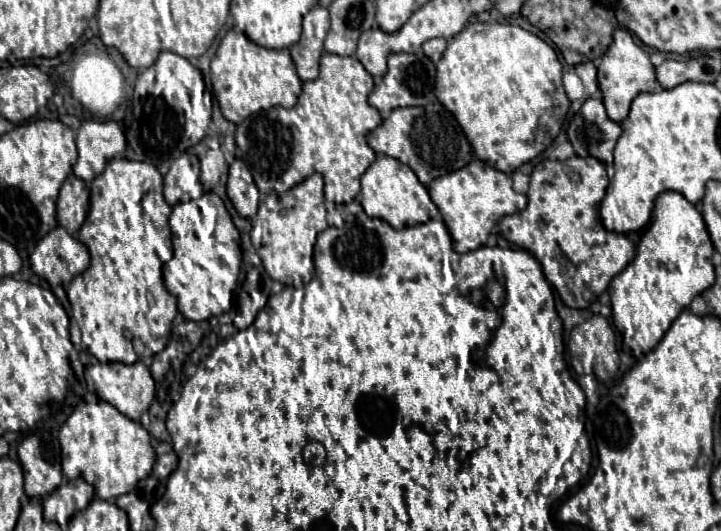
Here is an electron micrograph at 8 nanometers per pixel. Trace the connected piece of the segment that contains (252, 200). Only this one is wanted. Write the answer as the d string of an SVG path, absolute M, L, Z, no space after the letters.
M235 159L229 167L227 179L227 197L231 199L237 213L245 219L253 219L259 207L259 191L253 183L253 177L241 159Z

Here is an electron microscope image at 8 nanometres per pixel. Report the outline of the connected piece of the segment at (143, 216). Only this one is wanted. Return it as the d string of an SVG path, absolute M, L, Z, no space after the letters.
M117 157L117 159L109 161L109 165L105 167L105 173L97 175L97 177L89 183L89 189L91 189L91 207L89 207L89 213L87 213L85 223L83 223L81 229L79 229L79 241L81 241L83 245L87 245L89 255L91 255L91 263L89 263L89 267L87 267L83 273L79 273L79 275L71 281L67 290L67 296L71 304L71 309L73 309L73 318L77 321L79 329L81 329L82 344L91 355L99 359L100 362L135 363L139 357L137 357L137 353L133 351L131 339L133 339L133 337L139 337L145 347L151 347L151 355L159 353L159 351L167 345L171 321L173 321L173 317L177 315L177 299L165 289L163 277L161 277L161 267L163 267L163 263L173 257L171 229L169 229L171 207L167 205L167 201L165 201L165 197L163 196L163 177L161 177L161 173L154 164L144 161L131 161L123 157Z

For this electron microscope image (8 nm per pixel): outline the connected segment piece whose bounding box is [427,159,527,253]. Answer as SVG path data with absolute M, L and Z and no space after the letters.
M473 159L469 165L465 165L465 169L437 177L427 189L443 215L443 221L453 237L453 249L457 253L467 253L483 247L491 229L503 215L523 211L527 205L527 197L513 189L509 175L485 165L479 159Z

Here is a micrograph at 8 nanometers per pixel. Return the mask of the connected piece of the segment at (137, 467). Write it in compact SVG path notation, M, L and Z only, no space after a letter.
M81 401L59 431L61 467L67 479L83 477L91 483L97 495L105 501L129 493L135 485L149 477L157 455L153 453L153 439L147 429L119 413L107 401Z

